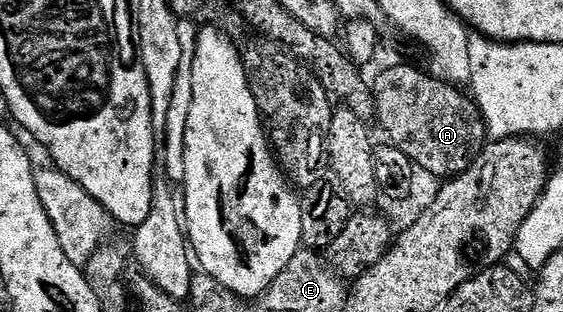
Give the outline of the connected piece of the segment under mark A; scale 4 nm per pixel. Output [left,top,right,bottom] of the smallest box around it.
[371,62,485,178]

